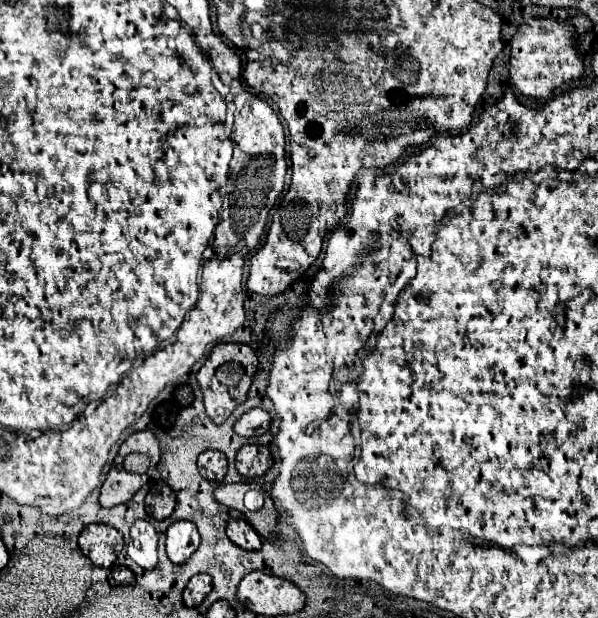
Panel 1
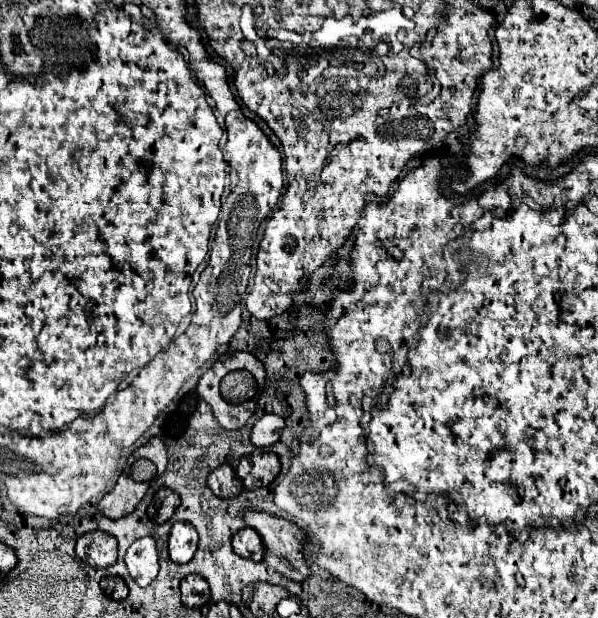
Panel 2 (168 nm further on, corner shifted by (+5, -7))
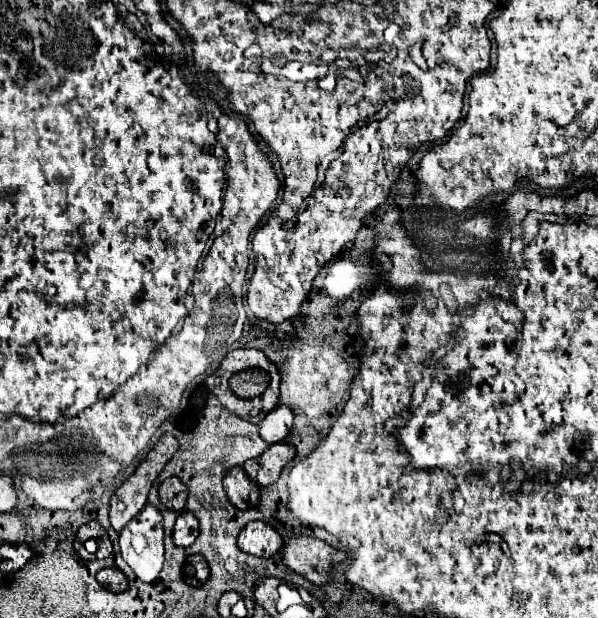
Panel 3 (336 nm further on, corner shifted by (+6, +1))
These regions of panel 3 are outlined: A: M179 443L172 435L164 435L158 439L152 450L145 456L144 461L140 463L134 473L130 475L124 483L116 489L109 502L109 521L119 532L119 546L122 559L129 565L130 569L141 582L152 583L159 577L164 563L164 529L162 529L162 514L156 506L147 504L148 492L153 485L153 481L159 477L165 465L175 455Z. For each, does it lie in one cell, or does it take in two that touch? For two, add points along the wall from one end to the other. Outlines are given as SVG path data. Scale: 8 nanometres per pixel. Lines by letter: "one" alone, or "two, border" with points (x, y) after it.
A: two, border (147, 504), (132, 519), (118, 531)

